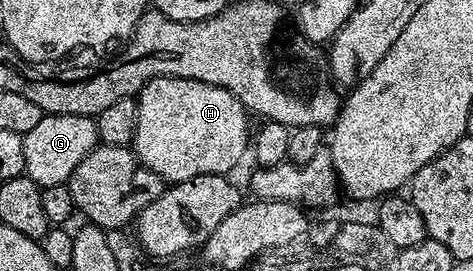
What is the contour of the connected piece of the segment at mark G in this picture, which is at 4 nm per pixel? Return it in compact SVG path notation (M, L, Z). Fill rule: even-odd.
M45 115L30 132L23 134L26 145L26 174L42 189L67 183L78 161L98 146L96 120L91 115Z

